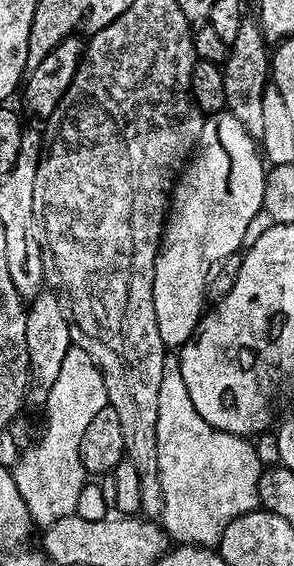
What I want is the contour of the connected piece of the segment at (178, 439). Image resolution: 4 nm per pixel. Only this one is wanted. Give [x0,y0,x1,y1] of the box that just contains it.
[157,354,261,549]

